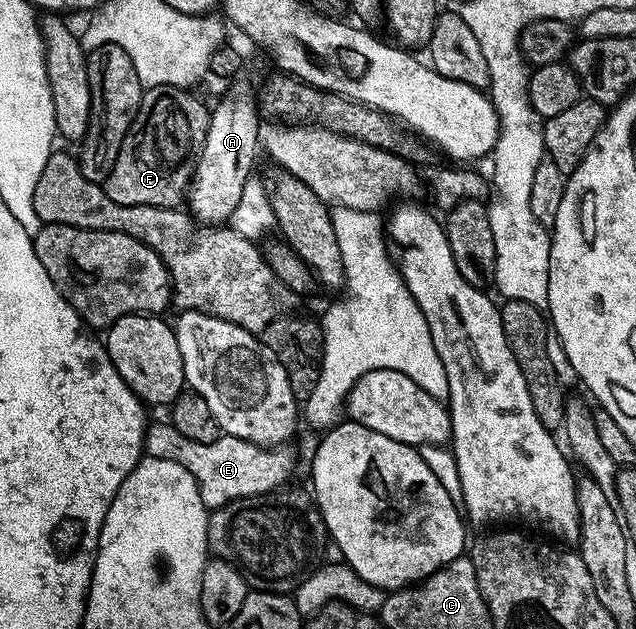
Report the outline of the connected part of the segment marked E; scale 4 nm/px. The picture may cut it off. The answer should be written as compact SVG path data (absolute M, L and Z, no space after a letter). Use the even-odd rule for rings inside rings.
M154 421L147 427L145 455L174 461L185 467L197 480L201 501L208 510L222 508L234 500L265 495L281 489L298 466L297 453L286 446L270 447L248 442L235 436L219 435L216 442L200 443L187 438L169 421Z

